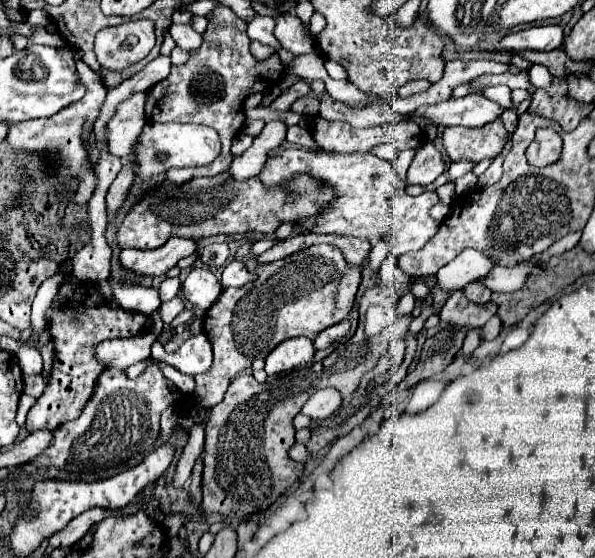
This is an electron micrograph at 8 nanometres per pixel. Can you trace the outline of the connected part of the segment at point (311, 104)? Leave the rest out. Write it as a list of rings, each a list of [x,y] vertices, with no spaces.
[[[303,96],[291,106],[291,110],[299,112],[303,116],[317,116],[319,114],[319,100],[315,96]]]

